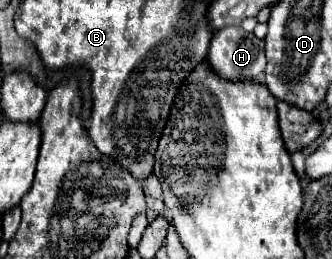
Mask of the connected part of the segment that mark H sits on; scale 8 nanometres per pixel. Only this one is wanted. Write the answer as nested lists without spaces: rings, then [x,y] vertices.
[[[224,27],[212,33],[208,61],[226,79],[258,79],[266,67],[264,41],[242,27]]]

